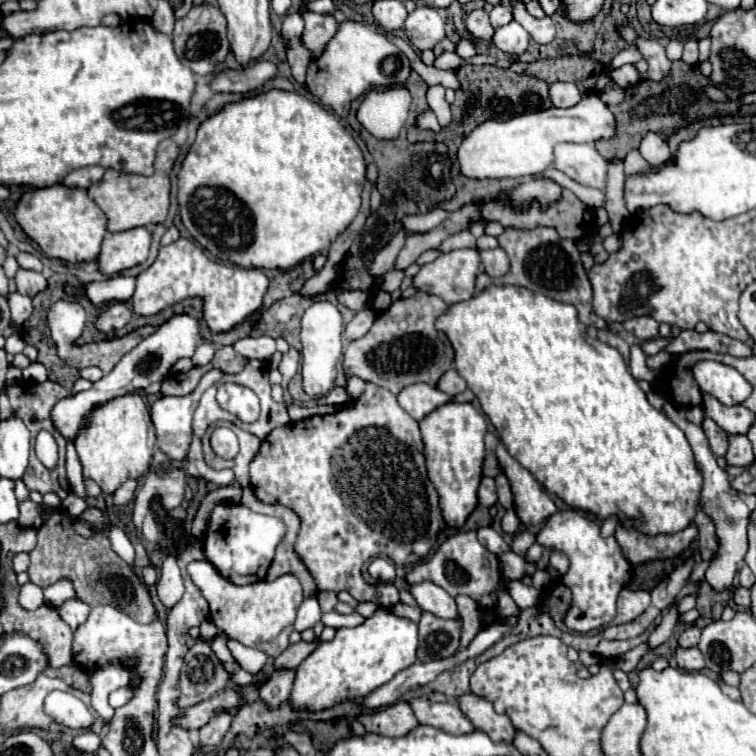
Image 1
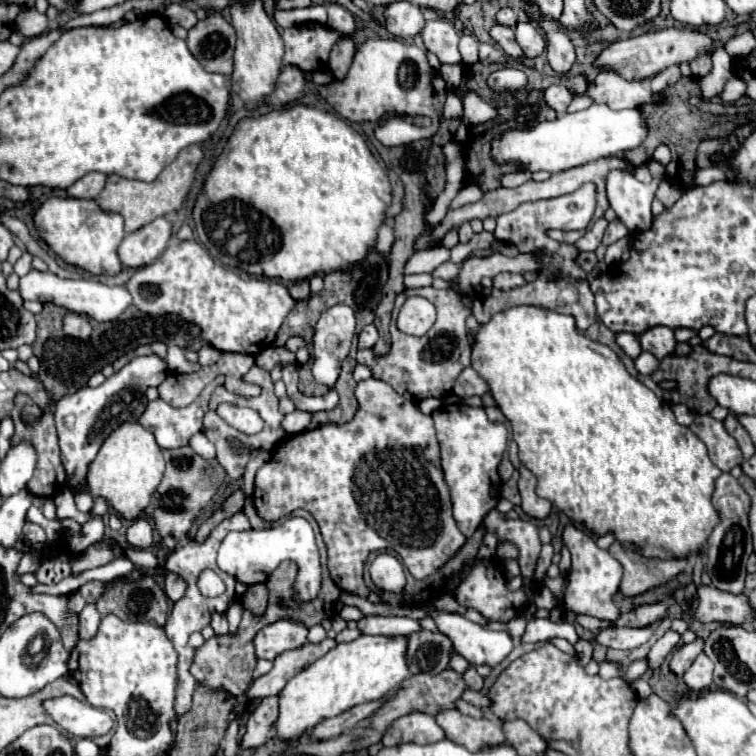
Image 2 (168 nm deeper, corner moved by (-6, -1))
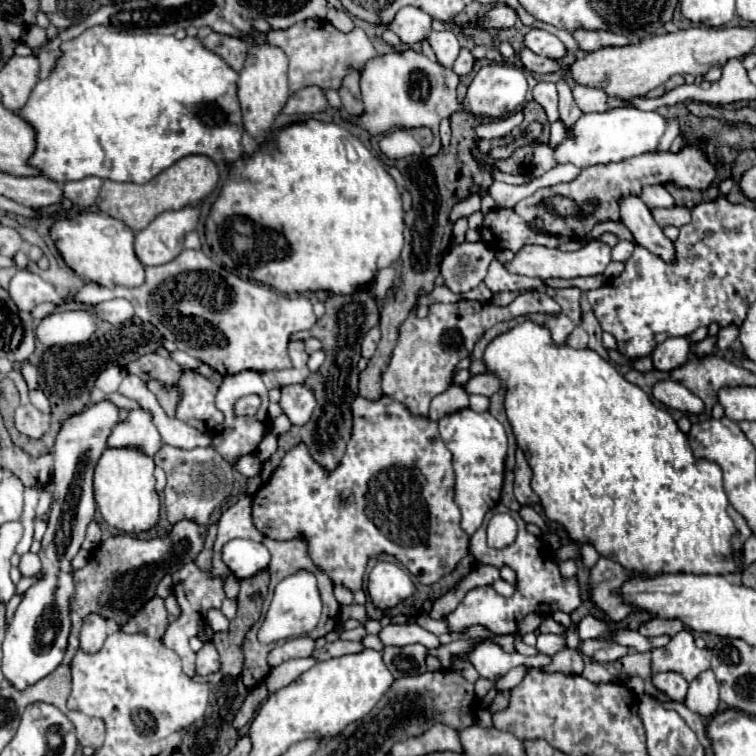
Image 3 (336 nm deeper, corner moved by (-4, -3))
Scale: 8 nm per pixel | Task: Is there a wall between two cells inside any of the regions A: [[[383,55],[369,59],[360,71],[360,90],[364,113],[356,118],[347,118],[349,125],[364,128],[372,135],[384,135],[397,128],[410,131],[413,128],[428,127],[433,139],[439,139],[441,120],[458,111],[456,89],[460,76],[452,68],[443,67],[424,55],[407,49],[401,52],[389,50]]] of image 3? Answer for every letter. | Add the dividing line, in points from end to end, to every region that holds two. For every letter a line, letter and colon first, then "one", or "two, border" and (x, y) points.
A: one

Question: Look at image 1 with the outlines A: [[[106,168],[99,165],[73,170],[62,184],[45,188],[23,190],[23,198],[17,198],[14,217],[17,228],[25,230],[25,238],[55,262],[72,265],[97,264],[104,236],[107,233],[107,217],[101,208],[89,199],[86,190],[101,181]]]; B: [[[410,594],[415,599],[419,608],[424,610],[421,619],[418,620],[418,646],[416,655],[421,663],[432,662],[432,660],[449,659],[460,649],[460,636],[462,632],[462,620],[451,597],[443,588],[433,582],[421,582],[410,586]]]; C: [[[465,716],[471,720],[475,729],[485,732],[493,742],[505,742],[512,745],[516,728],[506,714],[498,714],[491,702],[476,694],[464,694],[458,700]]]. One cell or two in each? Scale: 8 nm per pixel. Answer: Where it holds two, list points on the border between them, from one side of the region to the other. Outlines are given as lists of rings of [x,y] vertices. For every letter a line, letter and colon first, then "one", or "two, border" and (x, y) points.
A: two, border (62, 185), (66, 187), (81, 187), (85, 190)
B: two, border (424, 612), (428, 611), (437, 618), (459, 619)
C: one

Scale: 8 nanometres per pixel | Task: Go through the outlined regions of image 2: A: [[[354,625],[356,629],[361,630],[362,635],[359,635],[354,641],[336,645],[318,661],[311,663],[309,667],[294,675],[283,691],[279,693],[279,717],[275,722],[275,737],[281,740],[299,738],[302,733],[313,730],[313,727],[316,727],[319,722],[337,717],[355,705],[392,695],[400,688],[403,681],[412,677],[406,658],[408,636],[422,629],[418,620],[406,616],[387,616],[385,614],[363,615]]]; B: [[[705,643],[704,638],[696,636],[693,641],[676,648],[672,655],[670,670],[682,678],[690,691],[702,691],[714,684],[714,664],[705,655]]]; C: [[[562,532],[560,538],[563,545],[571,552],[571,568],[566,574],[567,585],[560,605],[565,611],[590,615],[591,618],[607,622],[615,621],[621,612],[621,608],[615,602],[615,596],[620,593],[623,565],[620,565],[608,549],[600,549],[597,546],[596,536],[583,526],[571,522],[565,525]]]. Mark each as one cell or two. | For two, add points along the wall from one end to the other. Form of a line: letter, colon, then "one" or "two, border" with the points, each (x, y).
A: two, border (362, 633), (404, 634), (407, 636)
B: two, border (703, 652), (692, 661), (682, 674), (682, 677)
C: one

